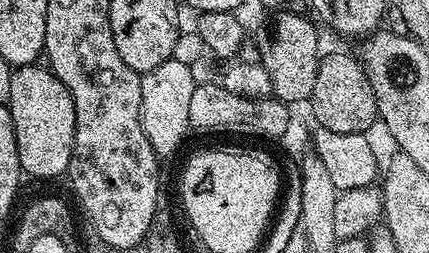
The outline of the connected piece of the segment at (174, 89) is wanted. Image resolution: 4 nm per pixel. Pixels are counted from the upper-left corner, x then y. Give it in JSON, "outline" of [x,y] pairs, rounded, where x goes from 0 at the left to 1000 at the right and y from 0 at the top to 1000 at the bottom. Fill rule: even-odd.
{"outline":[[[420,229],[387,237],[375,261],[336,289],[326,316],[331,403],[331,506],[347,545],[364,613],[385,621],[403,605],[429,553],[436,522],[443,526],[441,415],[450,387],[459,308],[443,269]]]}

